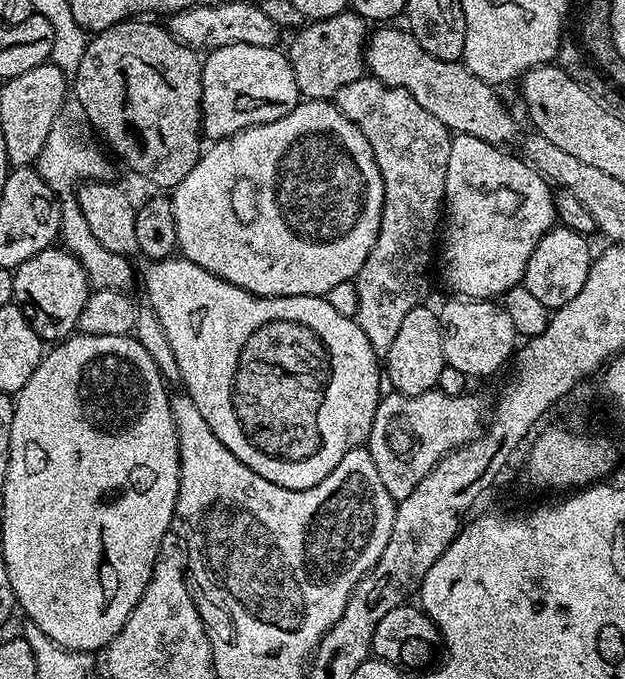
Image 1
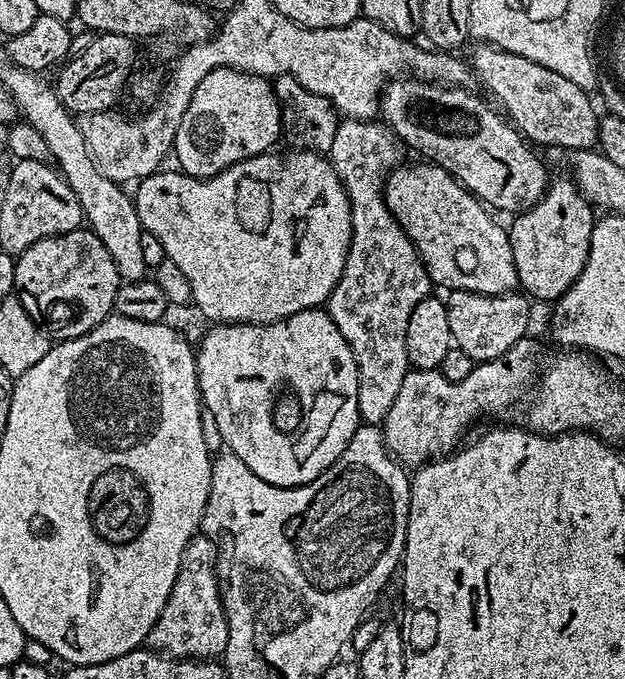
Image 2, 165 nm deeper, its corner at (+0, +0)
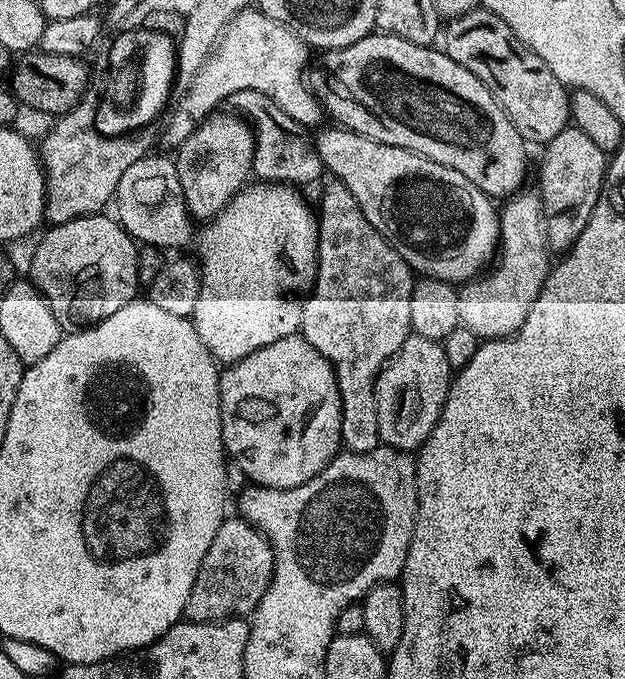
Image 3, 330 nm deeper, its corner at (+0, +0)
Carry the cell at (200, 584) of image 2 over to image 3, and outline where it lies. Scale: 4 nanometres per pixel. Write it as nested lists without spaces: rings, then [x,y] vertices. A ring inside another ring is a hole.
[[[229,515],[222,526],[218,526],[218,534],[214,534],[214,542],[210,542],[206,558],[202,558],[192,596],[188,600],[187,615],[196,622],[219,622],[255,613],[272,582],[275,567],[276,558],[267,536],[239,515]]]

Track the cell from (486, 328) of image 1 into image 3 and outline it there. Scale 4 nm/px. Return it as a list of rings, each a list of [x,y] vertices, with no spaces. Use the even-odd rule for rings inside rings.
[[[535,191],[523,192],[513,195],[505,203],[509,204],[499,209],[500,243],[494,263],[483,274],[467,281],[459,289],[460,323],[463,327],[474,330],[474,334],[484,340],[511,336],[520,329],[550,271],[544,201]]]

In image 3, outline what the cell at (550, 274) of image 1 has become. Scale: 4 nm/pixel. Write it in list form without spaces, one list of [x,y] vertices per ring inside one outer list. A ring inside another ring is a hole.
[[[575,126],[564,129],[552,140],[547,141],[544,162],[540,166],[540,188],[545,208],[545,224],[548,243],[553,249],[567,250],[586,230],[590,214],[600,197],[604,176],[608,172],[609,157],[587,134],[582,134]]]

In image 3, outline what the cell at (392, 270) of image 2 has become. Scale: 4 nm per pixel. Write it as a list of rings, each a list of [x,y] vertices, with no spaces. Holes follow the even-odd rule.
[[[332,178],[329,181],[329,184],[324,188],[324,197],[320,200],[320,208],[318,207],[320,245],[316,251],[316,283],[312,285],[311,293],[302,306],[302,322],[300,323],[299,335],[304,336],[306,342],[310,342],[310,346],[314,346],[314,350],[318,350],[318,354],[322,354],[322,358],[326,358],[332,363],[332,369],[336,375],[336,385],[340,391],[340,438],[343,447],[349,452],[372,452],[381,443],[380,431],[378,430],[378,414],[376,413],[376,375],[392,359],[393,354],[403,346],[406,338],[410,335],[412,327],[410,322],[410,298],[412,297],[414,273],[409,268],[408,263],[385,240],[384,236],[378,234],[378,230],[374,230],[374,226],[370,226],[370,222],[366,222],[366,214],[362,214],[354,194],[350,194],[350,190],[346,190],[346,186],[341,180]]]

